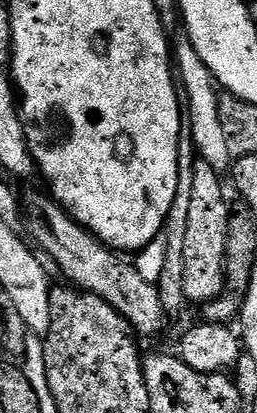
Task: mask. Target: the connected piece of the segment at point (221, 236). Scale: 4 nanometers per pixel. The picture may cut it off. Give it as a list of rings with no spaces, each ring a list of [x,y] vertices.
[[[197,159],[194,166],[194,187],[191,191],[191,205],[186,226],[186,274],[182,284],[186,286],[188,304],[203,306],[211,300],[217,300],[226,287],[226,226],[230,200],[224,197],[224,184],[217,169],[209,166],[205,160]]]

